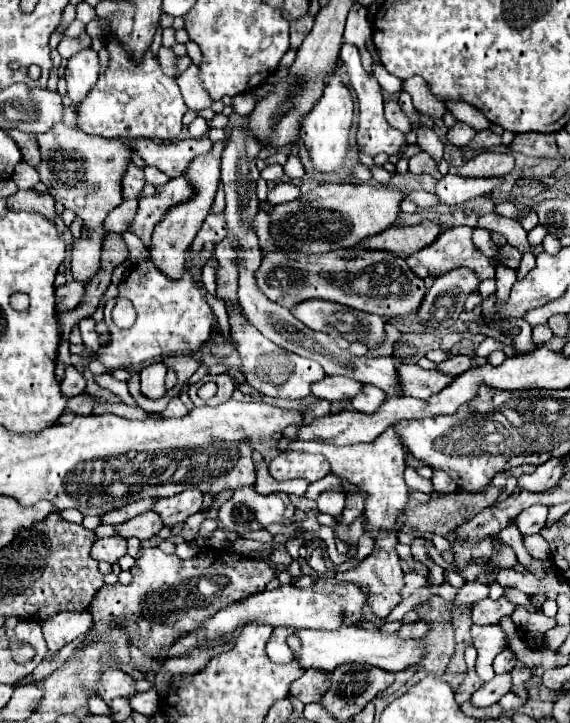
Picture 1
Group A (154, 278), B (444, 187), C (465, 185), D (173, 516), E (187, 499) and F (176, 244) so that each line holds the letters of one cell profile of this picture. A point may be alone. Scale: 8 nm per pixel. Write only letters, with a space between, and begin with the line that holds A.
A
B C
D E
F

